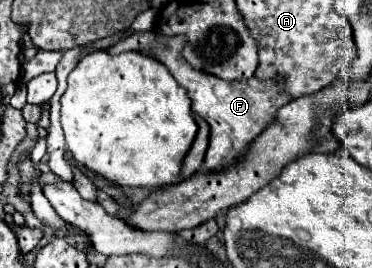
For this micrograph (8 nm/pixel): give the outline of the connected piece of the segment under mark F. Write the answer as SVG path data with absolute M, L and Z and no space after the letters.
M147 30L147 32L131 34L129 38L111 46L109 52L117 54L117 52L125 52L125 50L149 50L149 52L153 52L153 56L157 60L161 60L169 68L173 78L189 92L193 112L197 116L201 116L211 128L209 150L207 150L203 168L207 168L207 170L223 168L225 164L235 162L235 158L247 148L247 144L255 136L259 136L263 132L263 128L275 118L277 110L281 106L285 106L287 102L291 102L291 96L287 96L283 92L283 86L279 84L279 80L261 82L257 78L249 78L249 80L241 80L241 82L227 82L209 72L201 72L201 70L193 68L191 64L187 64L187 60L183 58L181 52L183 52L185 44L187 44L185 36L159 36L155 30Z

